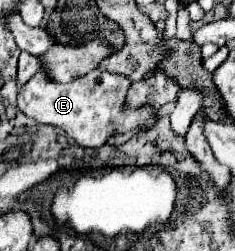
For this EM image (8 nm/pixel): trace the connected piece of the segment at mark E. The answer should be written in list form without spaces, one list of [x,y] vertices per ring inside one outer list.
[[[93,70],[81,78],[75,78],[69,84],[55,84],[49,78],[45,78],[43,72],[37,72],[19,90],[17,106],[27,118],[33,118],[35,122],[61,128],[79,146],[99,148],[107,142],[111,134],[127,134],[139,126],[151,124],[155,118],[155,112],[149,112],[149,108],[125,108],[125,94],[129,84],[131,82],[125,76],[101,70]]]

